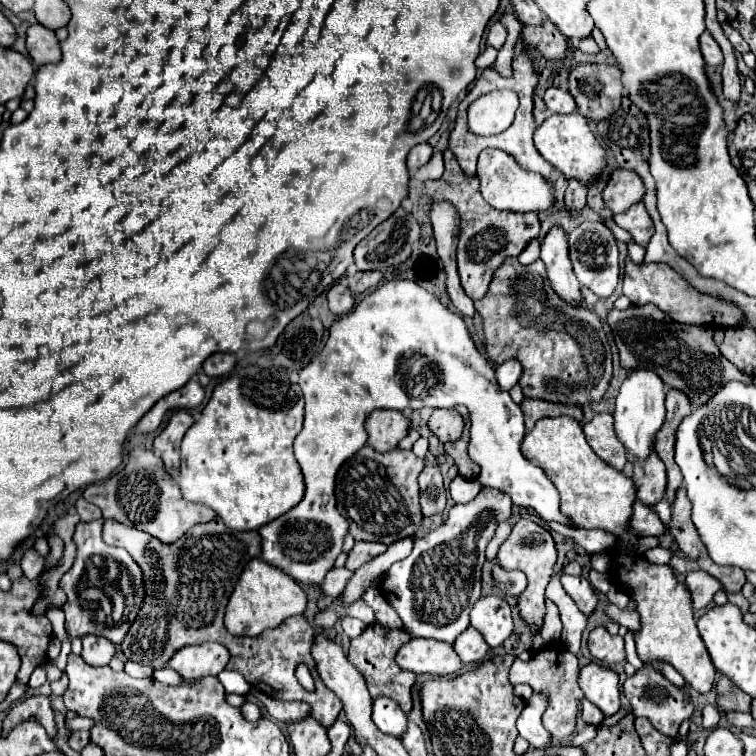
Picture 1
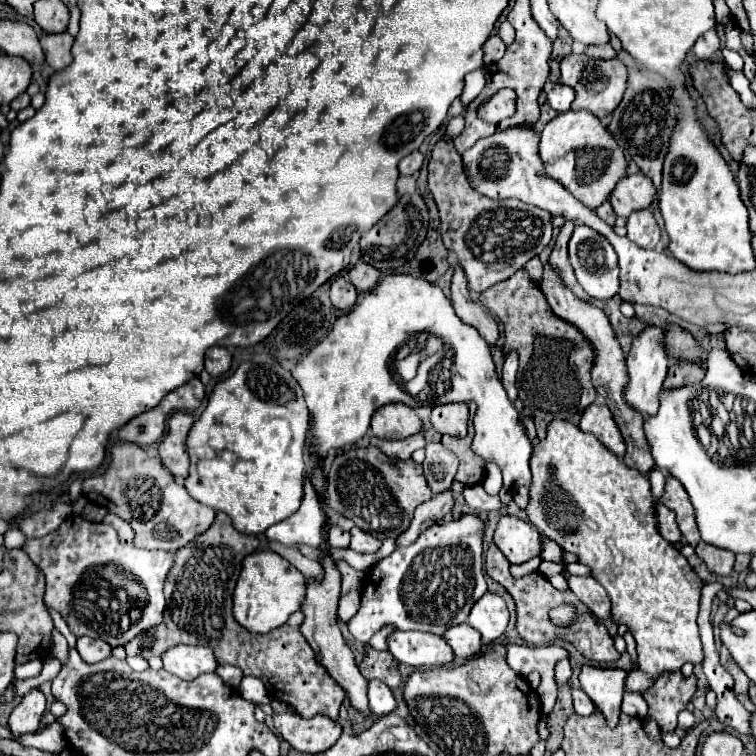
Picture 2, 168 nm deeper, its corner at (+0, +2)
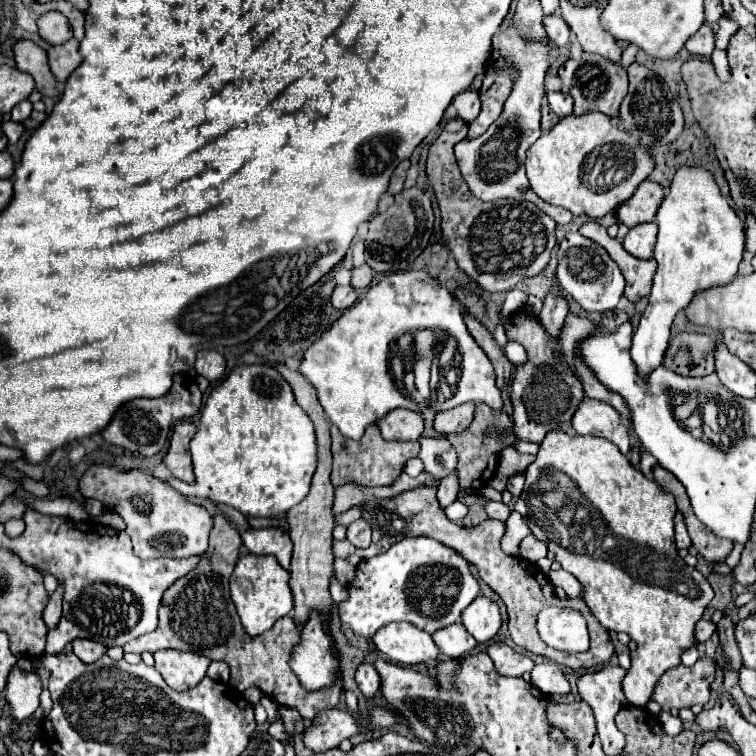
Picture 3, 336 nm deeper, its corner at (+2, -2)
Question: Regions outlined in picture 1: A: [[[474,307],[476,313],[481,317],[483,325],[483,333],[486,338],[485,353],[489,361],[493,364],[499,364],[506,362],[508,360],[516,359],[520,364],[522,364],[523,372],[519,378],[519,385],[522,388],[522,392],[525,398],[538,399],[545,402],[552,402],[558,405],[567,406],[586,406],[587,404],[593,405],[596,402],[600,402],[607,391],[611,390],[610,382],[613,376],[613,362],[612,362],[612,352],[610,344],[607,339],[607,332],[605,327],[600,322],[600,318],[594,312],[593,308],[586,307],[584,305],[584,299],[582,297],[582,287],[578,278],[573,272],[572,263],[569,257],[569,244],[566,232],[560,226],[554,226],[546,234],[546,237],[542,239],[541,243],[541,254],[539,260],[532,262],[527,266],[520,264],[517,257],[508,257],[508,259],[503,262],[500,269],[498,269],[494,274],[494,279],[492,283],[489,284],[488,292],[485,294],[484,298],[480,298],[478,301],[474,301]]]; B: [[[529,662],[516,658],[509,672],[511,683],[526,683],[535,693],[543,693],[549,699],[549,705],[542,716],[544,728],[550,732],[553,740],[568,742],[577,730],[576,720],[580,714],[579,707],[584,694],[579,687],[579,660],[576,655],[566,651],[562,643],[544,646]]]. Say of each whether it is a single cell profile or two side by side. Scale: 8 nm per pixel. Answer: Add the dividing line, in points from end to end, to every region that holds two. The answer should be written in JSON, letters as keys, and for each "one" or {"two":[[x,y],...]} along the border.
{"A":{"two":[[539,259],[545,268],[550,288],[569,305],[576,308],[584,305]]},"B":"one"}

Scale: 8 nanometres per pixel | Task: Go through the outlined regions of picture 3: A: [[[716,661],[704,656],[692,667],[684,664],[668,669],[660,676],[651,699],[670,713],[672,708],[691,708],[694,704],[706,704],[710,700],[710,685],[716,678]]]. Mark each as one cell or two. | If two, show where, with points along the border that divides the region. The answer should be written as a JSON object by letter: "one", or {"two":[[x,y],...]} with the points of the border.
{"A":"one"}

